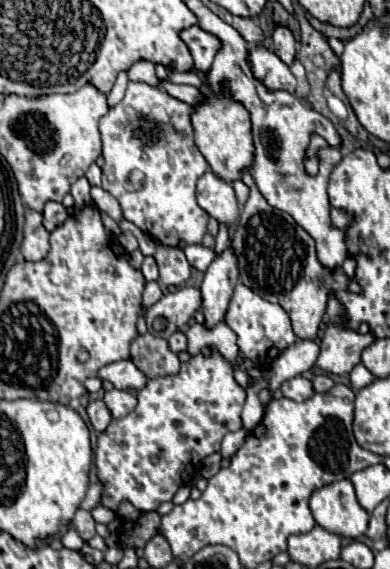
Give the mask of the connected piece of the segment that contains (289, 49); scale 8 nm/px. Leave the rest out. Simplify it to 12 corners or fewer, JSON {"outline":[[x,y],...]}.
{"outline":[[275,28],[275,54],[287,66],[295,60],[295,38],[287,28]]}

